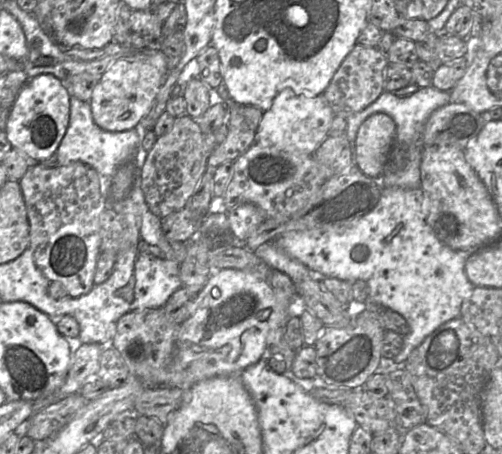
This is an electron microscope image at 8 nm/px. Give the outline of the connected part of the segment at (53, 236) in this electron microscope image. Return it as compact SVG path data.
M80 161L58 167L31 163L18 181L24 198L30 235L30 249L36 266L51 282L60 282L70 297L88 293L100 254L100 217L108 202L100 192L98 174Z

